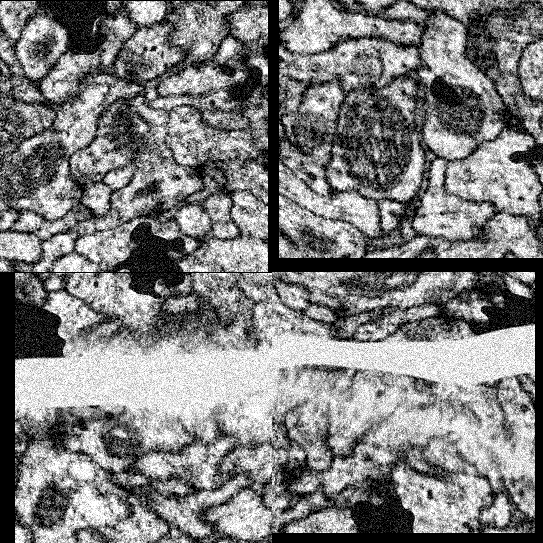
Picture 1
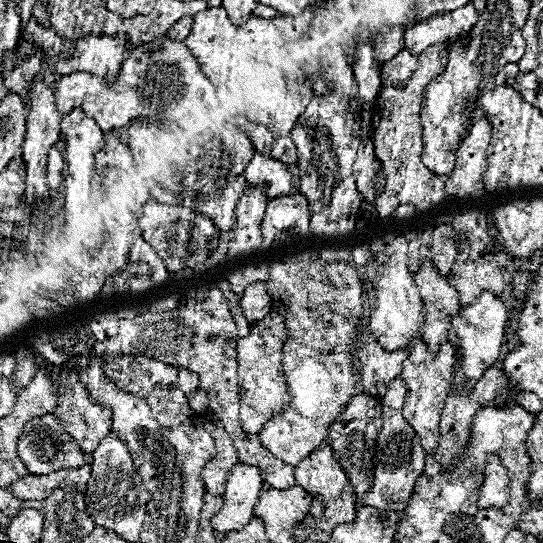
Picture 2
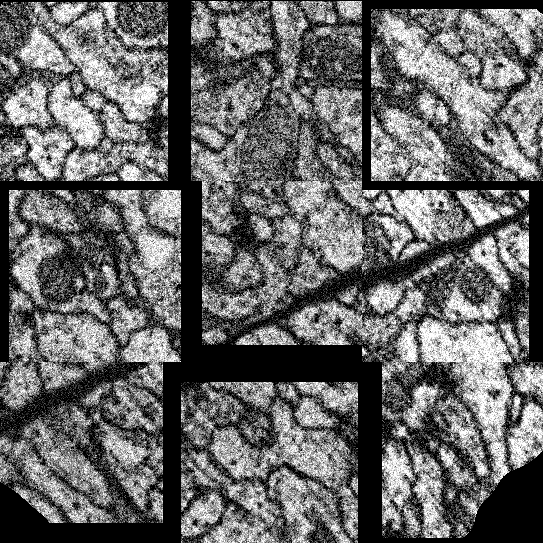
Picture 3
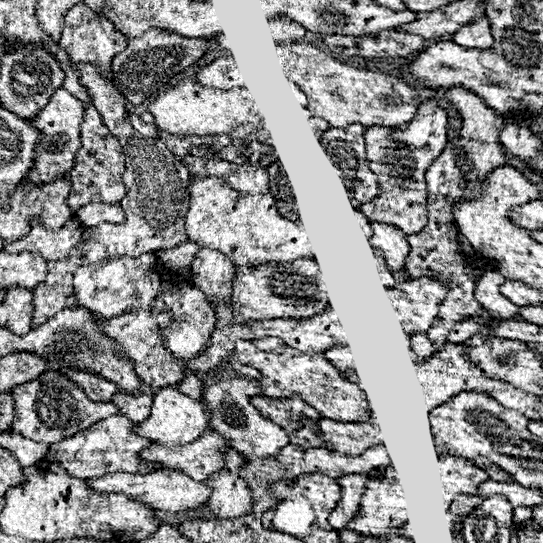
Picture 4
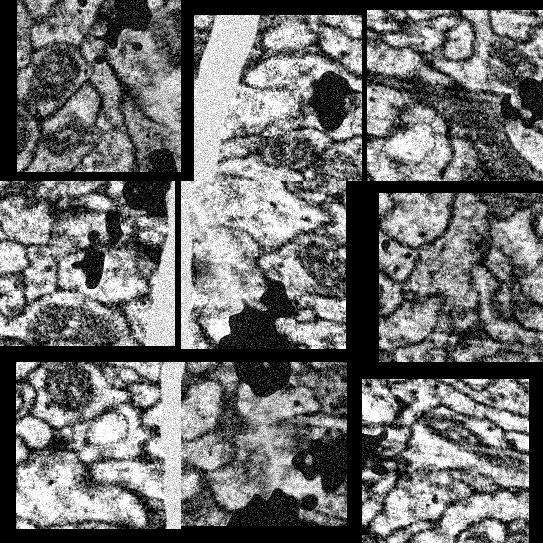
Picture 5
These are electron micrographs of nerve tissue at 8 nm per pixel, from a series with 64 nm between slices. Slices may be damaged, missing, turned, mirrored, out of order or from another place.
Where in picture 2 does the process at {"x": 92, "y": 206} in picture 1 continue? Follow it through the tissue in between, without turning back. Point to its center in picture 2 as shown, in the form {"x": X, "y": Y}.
{"x": 199, "y": 402}

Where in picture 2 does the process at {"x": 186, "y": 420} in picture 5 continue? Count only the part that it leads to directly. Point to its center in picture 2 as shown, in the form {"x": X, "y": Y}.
{"x": 398, "y": 312}

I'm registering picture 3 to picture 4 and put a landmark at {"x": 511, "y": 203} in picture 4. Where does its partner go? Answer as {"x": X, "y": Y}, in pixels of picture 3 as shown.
{"x": 474, "y": 359}

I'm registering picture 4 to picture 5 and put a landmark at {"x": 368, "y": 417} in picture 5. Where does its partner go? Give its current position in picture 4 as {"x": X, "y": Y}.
{"x": 338, "y": 414}

